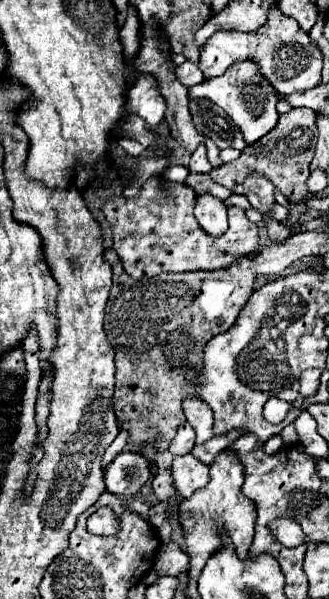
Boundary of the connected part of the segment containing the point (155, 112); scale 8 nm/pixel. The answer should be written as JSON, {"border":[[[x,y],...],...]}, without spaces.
{"border":[[[142,74],[140,82],[136,82],[132,90],[128,90],[126,110],[142,116],[146,120],[146,130],[154,130],[164,118],[164,108],[166,104],[162,94],[158,92],[156,80],[152,76]]]}

